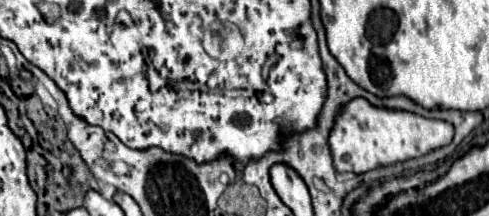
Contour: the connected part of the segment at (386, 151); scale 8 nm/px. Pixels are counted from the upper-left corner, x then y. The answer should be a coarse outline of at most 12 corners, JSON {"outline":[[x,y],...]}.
{"outline":[[358,97],[328,143],[362,175],[450,145],[454,127]]}

